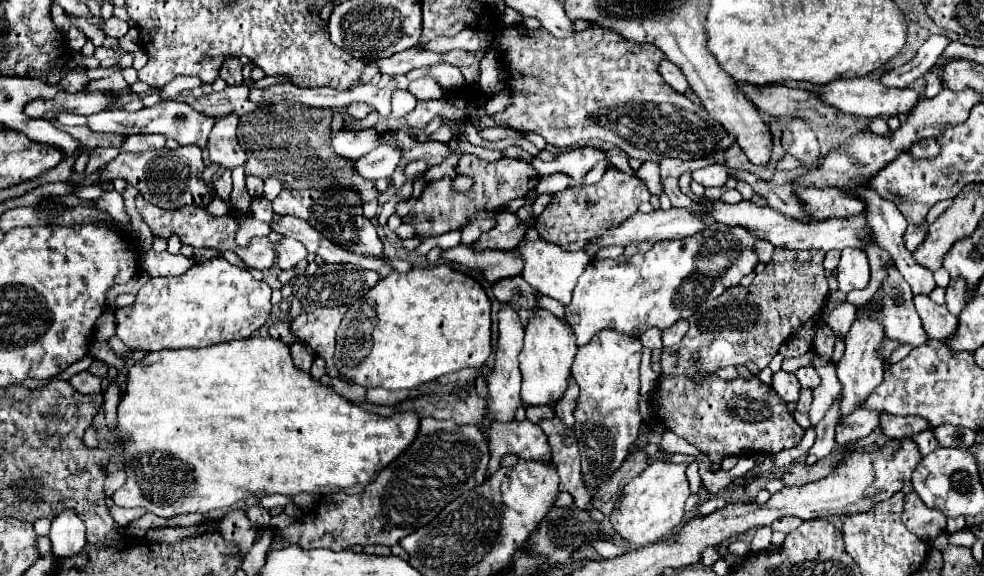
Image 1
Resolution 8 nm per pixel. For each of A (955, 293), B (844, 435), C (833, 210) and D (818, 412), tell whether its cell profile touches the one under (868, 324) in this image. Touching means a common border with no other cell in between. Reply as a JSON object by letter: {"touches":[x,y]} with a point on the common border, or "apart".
{"A":"apart","B":{"touches":[850,413]},"C":"apart","D":{"touches":[839,381]}}

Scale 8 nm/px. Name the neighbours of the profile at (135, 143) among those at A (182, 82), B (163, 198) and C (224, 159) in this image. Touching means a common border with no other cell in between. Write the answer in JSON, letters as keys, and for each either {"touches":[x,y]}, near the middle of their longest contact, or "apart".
{"A":"apart","B":{"touches":[142,151]},"C":"apart"}

